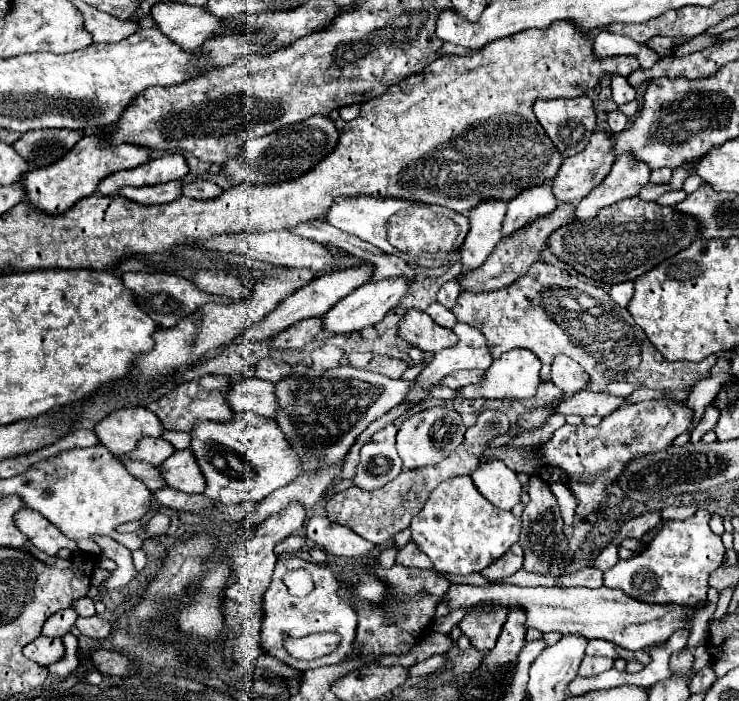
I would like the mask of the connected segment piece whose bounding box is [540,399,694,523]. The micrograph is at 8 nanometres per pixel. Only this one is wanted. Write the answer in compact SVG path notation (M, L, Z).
M642 401L634 405L620 407L614 411L614 415L608 415L602 419L598 427L586 427L586 425L564 425L560 427L554 437L542 445L542 465L560 467L568 473L570 483L568 487L578 499L576 515L580 519L596 521L600 519L600 505L608 497L604 493L604 487L610 481L616 481L616 477L624 471L624 465L640 455L654 453L666 449L676 435L686 433L692 425L694 411L686 403L674 403L674 401Z

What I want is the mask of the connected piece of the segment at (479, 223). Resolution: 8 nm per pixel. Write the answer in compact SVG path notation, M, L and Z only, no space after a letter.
M490 199L466 213L470 231L462 245L462 265L478 269L502 239L502 221L508 201Z

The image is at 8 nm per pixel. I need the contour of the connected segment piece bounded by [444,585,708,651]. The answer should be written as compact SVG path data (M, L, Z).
M450 585L450 591L448 591L444 601L448 601L450 609L458 609L458 607L472 609L474 605L478 605L482 601L498 603L498 605L506 605L506 607L520 605L520 607L526 609L526 615L528 615L526 627L538 629L540 633L550 633L550 631L560 631L562 635L580 633L580 635L586 635L588 639L606 639L606 641L610 641L610 643L614 643L622 649L628 649L628 651L646 651L652 645L668 641L670 635L678 629L690 631L694 613L708 607L708 601L700 601L692 607L682 607L682 605L674 605L674 603L668 603L668 605L644 603L644 601L638 601L638 599L624 595L618 589L606 589L606 587L600 587L600 589L584 589L584 587L582 589L568 589L566 587L566 589L560 589L560 587L512 587L512 585L488 585L488 587Z

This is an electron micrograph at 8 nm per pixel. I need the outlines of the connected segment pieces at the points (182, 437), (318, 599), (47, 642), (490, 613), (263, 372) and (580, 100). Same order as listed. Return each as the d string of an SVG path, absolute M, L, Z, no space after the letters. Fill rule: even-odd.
M164 431L162 439L172 443L176 449L186 449L188 443L190 443L190 435L188 433L180 433L180 431Z
M288 555L288 557L278 559L272 583L264 593L264 621L262 621L262 629L260 629L260 645L268 655L284 661L286 665L290 665L298 671L308 671L308 669L316 669L316 667L324 667L324 665L334 665L334 663L346 659L352 653L352 647L354 647L354 641L356 641L356 625L358 625L356 619L358 617L356 617L352 605L348 603L348 599L340 593L340 583L338 583L338 579L336 579L336 575L332 573L330 567L306 561L298 555ZM300 567L308 569L312 573L312 577L316 579L316 591L312 591L312 595L308 595L308 597L292 597L288 593L286 585L282 583L282 577L284 577L286 571L300 569ZM324 631L340 635L338 649L334 653L326 655L326 657L312 659L312 661L300 661L300 659L290 657L288 651L284 649L284 639L286 637L306 637L306 635L324 633Z
M40 635L38 639L24 647L24 655L42 667L48 667L64 657L64 645L60 639L48 639Z
M486 603L474 607L460 623L458 627L462 633L470 639L470 643L480 651L490 651L498 635L502 631L502 625L506 621L506 607L488 607Z
M264 357L256 363L256 377L268 379L272 383L286 377L288 373L290 373L290 365L284 363L282 359L278 359L278 357Z
M580 95L574 99L548 99L548 101L536 101L534 103L534 115L544 127L546 135L552 139L552 143L558 147L562 157L572 157L580 153L586 143L590 141L592 131L596 129L596 113L594 103L590 97Z

